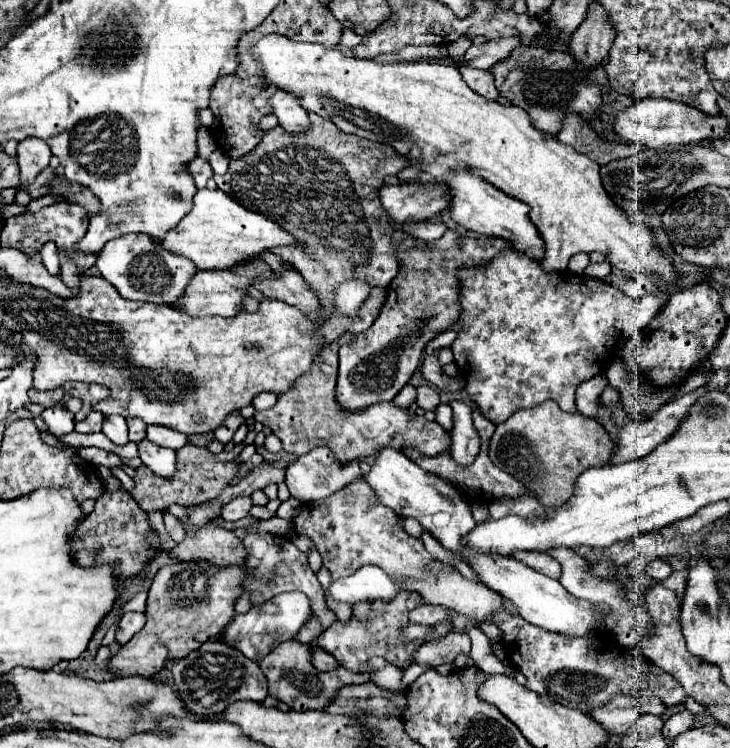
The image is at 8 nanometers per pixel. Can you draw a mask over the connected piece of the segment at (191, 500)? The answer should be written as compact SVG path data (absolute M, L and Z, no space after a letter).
M186 443L182 449L178 449L176 455L178 455L176 471L168 479L152 473L146 465L140 465L136 469L136 475L132 477L132 481L134 481L132 497L136 499L136 503L140 505L142 511L146 511L146 513L166 511L172 503L190 507L190 505L200 505L204 501L210 501L210 499L218 497L232 483L232 479L238 475L238 469L240 469L238 459L220 461L206 447L196 447L190 443Z

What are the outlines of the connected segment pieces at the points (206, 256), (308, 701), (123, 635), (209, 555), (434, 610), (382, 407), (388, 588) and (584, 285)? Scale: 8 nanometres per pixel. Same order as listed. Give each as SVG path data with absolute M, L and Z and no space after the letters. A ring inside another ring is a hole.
M198 189L192 211L166 235L164 241L160 241L164 249L172 251L174 255L188 257L198 265L198 269L232 269L242 261L246 263L260 259L274 247L290 247L294 243L296 239L288 231L278 229L272 219L242 207L220 189Z
M294 639L280 643L274 651L270 651L264 661L260 661L260 669L266 675L268 683L268 693L278 697L280 701L284 701L290 709L294 711L310 711L310 709L318 709L322 711L324 707L330 705L330 701L336 697L338 689L346 687L346 685L358 685L358 683L368 683L370 681L370 673L352 673L344 667L336 667L332 671L316 671L314 665L310 663L310 647L302 645ZM300 697L300 705L294 705Z
M124 613L118 623L116 641L120 645L126 645L142 627L144 627L144 613Z
M214 523L200 527L196 535L188 535L182 543L170 551L170 557L178 561L210 561L218 569L244 565L246 549L234 531L226 531Z
M420 605L410 613L410 621L416 625L436 625L448 619L448 609L440 605Z
M345 333L336 341L324 345L320 349L320 353L314 357L314 363L312 363L310 371L304 373L302 377L298 377L298 381L286 393L282 393L278 397L278 403L272 409L254 413L254 419L260 421L264 427L268 427L282 441L282 445L284 445L284 449L288 453L294 453L298 457L304 455L304 453L308 453L308 451L312 451L314 447L322 447L322 445L328 447L328 449L332 449L334 455L336 455L336 459L340 463L344 463L344 465L348 465L350 461L354 461L356 455L374 457L384 447L398 449L398 451L404 451L404 449L412 447L412 449L418 449L418 453L422 453L426 457L436 457L440 453L448 453L450 445L452 445L450 433L446 433L438 423L430 423L430 421L426 421L420 415L416 419L408 419L408 409L400 409L394 403L378 403L378 405L374 405L370 409L364 409L362 413L346 413L346 411L340 409L340 405L335 400L335 387L338 376L337 353L340 346L350 343L353 338L354 334Z
M364 565L358 571L354 571L350 577L342 581L332 581L330 595L336 601L344 603L358 603L358 601L390 601L400 591L400 585L388 577L380 567L376 565Z
M504 251L504 253L496 255L496 257L492 257L482 267L474 267L474 269L462 267L458 271L458 281L460 281L460 307L462 307L462 313L460 313L460 319L450 327L452 331L458 333L450 349L454 351L454 361L456 361L458 369L460 369L460 375L466 379L466 391L468 391L470 399L478 405L480 413L492 423L504 423L514 411L536 407L538 403L542 403L546 399L554 399L560 405L560 409L566 411L566 413L576 413L576 399L574 399L576 387L582 381L588 381L594 375L600 375L600 373L604 373L608 369L608 365L610 365L610 361L614 357L614 351L616 351L616 343L622 337L622 323L624 323L626 315L634 309L634 299L630 299L628 295L620 293L618 289L614 289L612 285L608 285L608 283L604 283L600 279L590 279L586 275L574 275L570 271L544 273L542 267L536 261L530 261L528 257L518 255L516 251Z

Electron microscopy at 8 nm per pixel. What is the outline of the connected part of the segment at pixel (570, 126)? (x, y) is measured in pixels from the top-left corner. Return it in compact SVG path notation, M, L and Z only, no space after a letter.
M566 115L562 123L562 131L556 135L558 141L572 145L578 153L588 155L598 165L606 165L612 159L626 159L634 155L630 143L614 143L602 141L592 127L584 125L578 115Z

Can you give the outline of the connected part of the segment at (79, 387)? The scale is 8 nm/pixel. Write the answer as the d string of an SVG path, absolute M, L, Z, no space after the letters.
M76 383L76 395L82 397L82 409L76 413L76 421L82 421L90 411L92 405L102 399L108 397L108 389L104 385L86 385L86 383Z

